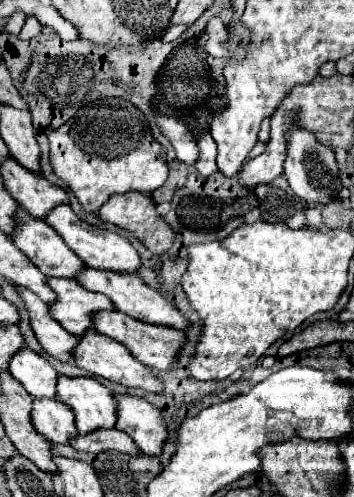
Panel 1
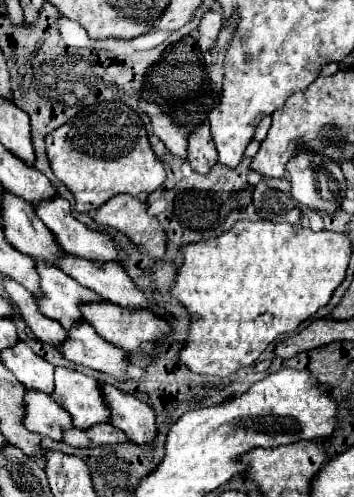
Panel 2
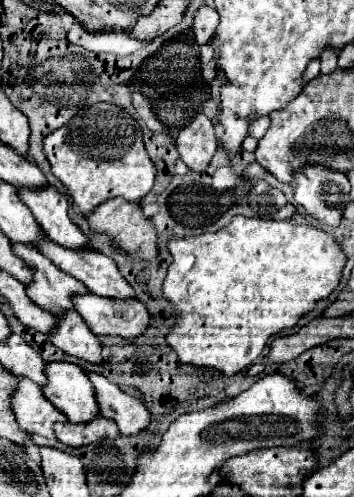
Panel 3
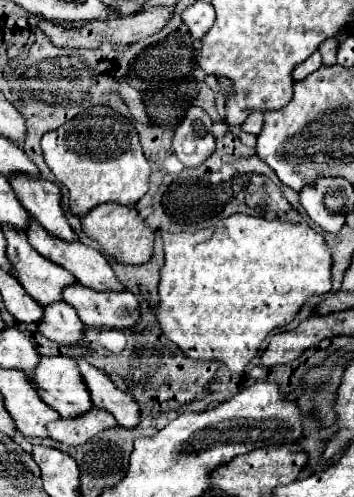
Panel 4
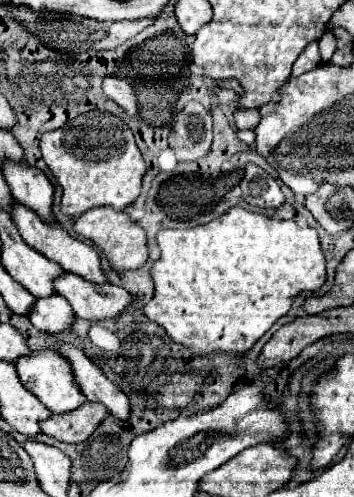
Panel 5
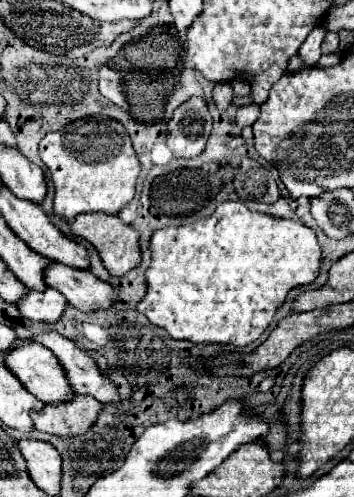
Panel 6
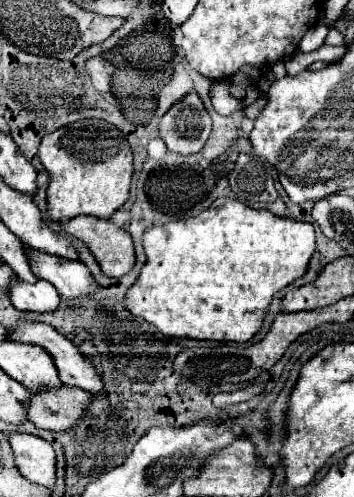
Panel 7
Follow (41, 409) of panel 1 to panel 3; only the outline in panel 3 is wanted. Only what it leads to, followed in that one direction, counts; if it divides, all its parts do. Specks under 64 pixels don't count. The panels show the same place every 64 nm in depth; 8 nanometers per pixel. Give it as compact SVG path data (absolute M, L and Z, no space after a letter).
M12 374L12 378L16 380L16 390L10 396L10 406L12 406L12 412L14 412L20 428L26 434L38 434L38 436L44 436L44 438L54 438L52 424L54 422L66 422L66 416L44 398L44 394L42 394L38 384L32 384L32 380L28 380L26 376Z

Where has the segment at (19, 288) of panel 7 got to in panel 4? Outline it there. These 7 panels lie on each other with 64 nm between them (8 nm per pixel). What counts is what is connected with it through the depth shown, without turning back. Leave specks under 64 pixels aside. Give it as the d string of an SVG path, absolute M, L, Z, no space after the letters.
M64 300L56 304L46 304L42 320L36 326L46 338L58 344L66 344L66 346L82 344L84 324L80 322L76 310Z

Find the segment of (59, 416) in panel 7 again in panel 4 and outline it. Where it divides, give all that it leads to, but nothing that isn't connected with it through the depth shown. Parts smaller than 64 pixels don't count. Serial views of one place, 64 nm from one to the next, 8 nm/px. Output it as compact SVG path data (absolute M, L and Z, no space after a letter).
M90 408L84 416L76 416L74 420L66 420L66 418L58 418L52 424L48 424L48 434L50 438L68 444L68 446L76 446L76 444L84 444L88 442L94 434L98 434L104 428L114 426L116 420L110 416L110 412L104 412L102 408Z

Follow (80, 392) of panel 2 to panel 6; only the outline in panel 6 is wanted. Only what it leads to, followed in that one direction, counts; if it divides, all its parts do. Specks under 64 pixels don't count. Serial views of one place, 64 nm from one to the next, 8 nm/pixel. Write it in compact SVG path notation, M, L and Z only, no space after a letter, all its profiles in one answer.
M24 342L12 352L2 354L14 376L46 404L60 404L72 396L72 388L64 378L58 358L42 344Z

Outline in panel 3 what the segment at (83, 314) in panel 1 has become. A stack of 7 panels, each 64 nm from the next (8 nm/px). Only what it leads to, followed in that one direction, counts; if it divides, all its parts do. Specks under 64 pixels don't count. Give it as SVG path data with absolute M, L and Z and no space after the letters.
M12 244L12 252L20 256L32 268L32 280L26 284L26 292L34 304L58 314L72 308L70 296L88 292L74 276L68 276L56 268L48 258L44 258L36 248L28 244Z

